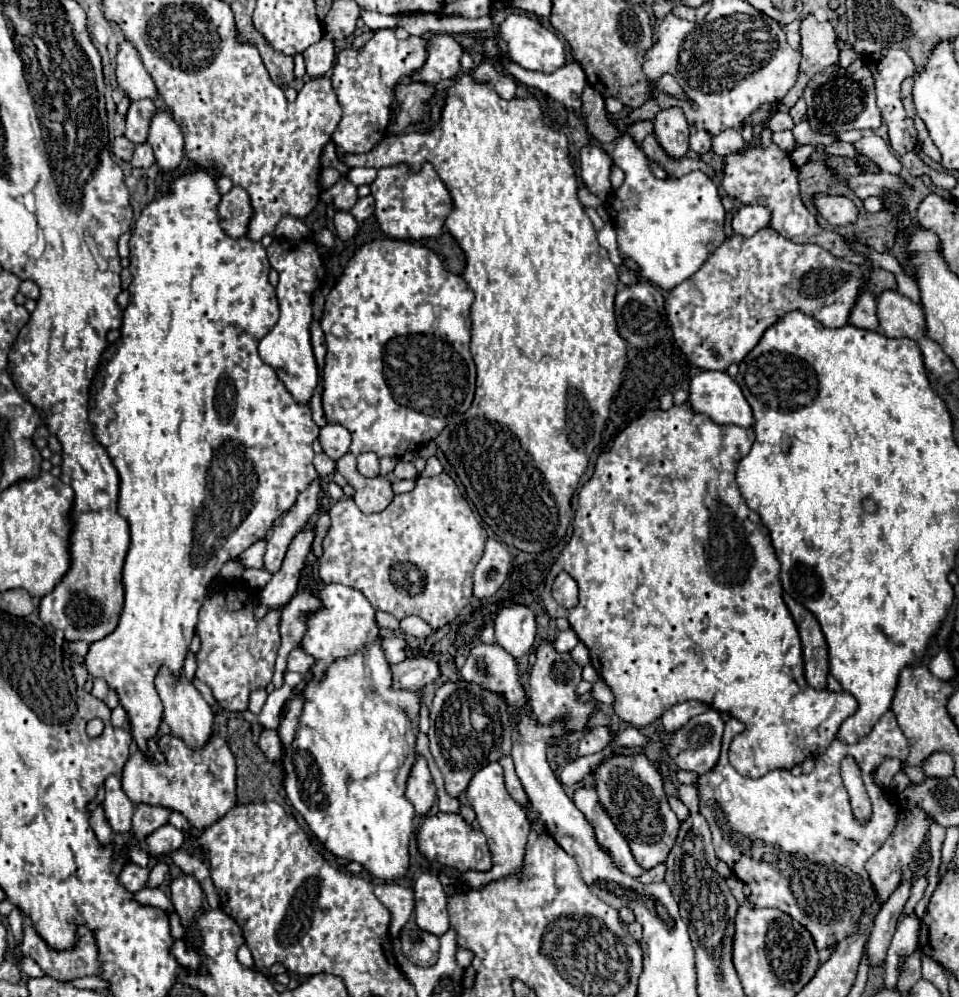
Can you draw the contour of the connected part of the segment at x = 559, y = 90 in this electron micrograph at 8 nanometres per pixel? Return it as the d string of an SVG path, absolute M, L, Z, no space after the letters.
M507 61L503 65L507 73L513 75L517 81L525 83L527 87L541 89L555 101L563 103L567 109L575 111L577 115L581 113L581 93L585 87L585 73L579 67L579 63L567 63L551 75L539 73L539 71L527 71L513 61Z

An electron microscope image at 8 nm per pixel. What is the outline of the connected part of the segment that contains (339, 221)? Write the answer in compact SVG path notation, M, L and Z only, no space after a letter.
M337 211L335 217L333 217L333 223L335 223L337 235L341 235L343 241L351 239L355 229L357 229L357 221L353 219L353 215L349 211Z

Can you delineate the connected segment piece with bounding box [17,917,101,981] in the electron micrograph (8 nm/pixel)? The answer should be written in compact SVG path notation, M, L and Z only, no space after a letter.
M23 919L25 927L25 941L17 949L19 955L31 955L41 969L59 981L69 981L75 977L87 977L87 975L99 975L101 965L97 961L97 947L93 933L85 927L79 927L79 943L71 951L53 951L45 945L45 941L37 935L31 921Z

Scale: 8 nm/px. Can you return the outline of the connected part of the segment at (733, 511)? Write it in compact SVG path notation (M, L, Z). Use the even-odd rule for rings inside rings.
M685 403L679 407L671 407L669 411L661 411L661 409L647 411L645 415L629 423L617 435L611 451L599 455L593 477L581 487L575 517L571 521L573 525L571 539L567 547L559 553L557 563L551 567L551 573L547 575L545 591L541 597L549 617L553 619L565 617L571 629L577 633L579 641L589 649L591 665L595 667L595 671L599 671L607 687L613 691L615 695L613 707L623 721L635 727L645 727L655 719L659 719L663 711L675 703L689 701L689 699L707 703L709 707L729 713L731 717L739 719L745 725L745 731L737 735L731 743L729 761L735 767L735 771L739 771L741 775L757 779L767 775L773 769L791 769L793 765L803 763L803 759L811 753L815 757L817 753L823 753L827 745L835 739L841 723L857 711L857 699L847 691L841 691L841 693L833 693L827 689L817 691L809 687L803 677L801 641L799 641L797 627L791 619L791 613L787 611L787 605L783 603L783 597L781 597L783 589L779 581L779 561L777 561L775 549L771 547L769 531L761 523L759 515L745 505L735 483L737 465L751 451L753 441L755 441L753 427L743 429L737 425L715 425L709 417L693 413L691 407ZM561 571L567 571L579 583L579 605L575 609L565 609L551 597L551 585Z

